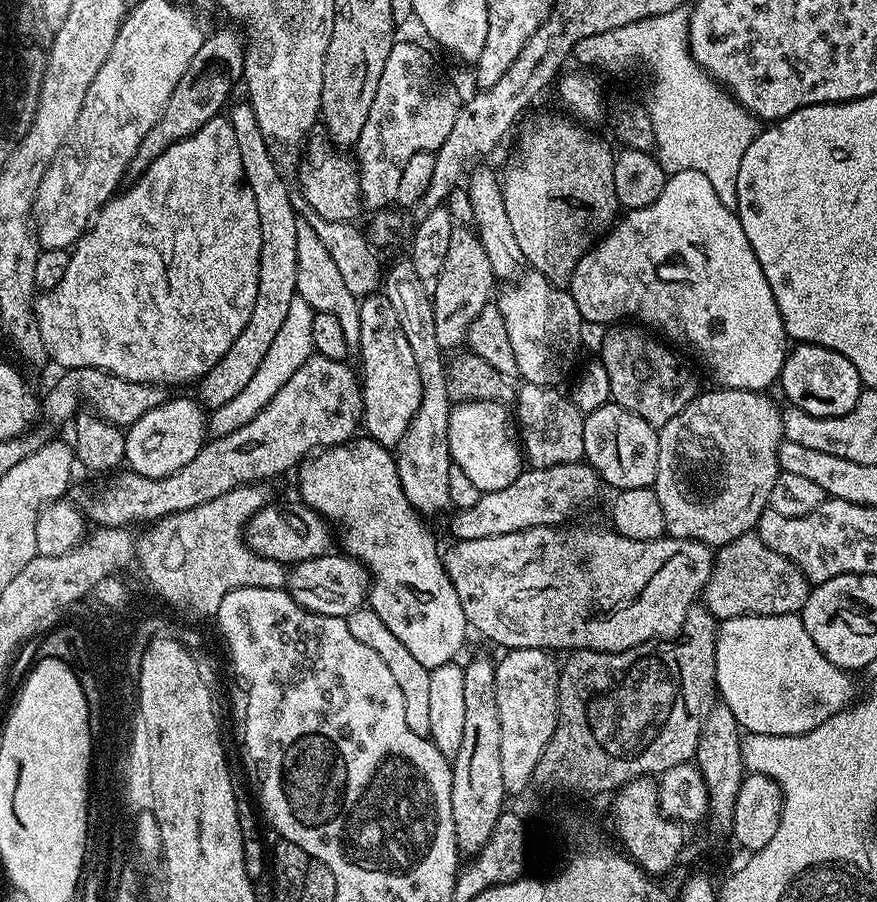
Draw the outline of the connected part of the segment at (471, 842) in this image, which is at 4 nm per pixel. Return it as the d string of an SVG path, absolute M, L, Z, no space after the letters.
M476 656L469 664L463 665L464 705L466 719L462 730L462 746L458 746L458 754L451 761L452 789L450 790L450 810L454 818L454 838L456 850L461 857L471 858L486 846L486 838L490 838L490 830L494 830L494 822L498 822L501 812L505 811L506 793L502 786L501 761L501 724L498 718L498 686L496 685L496 666L484 656Z

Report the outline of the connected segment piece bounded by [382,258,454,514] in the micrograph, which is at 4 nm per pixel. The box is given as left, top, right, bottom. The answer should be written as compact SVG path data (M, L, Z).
M404 258L401 264L385 271L382 276L382 295L390 298L406 334L406 343L414 353L418 376L422 378L422 402L418 402L418 414L410 422L408 432L395 449L396 469L406 498L421 513L447 509L450 505L450 470L454 467L448 449L448 420L454 403L446 392L446 356L437 341L432 297L426 280L418 276L412 261Z

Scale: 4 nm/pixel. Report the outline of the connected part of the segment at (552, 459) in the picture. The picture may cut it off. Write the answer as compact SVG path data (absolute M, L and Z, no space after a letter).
M526 383L515 389L514 420L518 425L518 440L527 463L533 468L574 464L584 455L582 426L585 413L575 405L571 395L564 393L563 396L560 391L559 387L547 388Z

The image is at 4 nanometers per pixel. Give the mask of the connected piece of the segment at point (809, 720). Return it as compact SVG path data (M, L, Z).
M799 615L739 616L719 621L716 630L716 692L723 704L730 706L745 733L801 736L812 732L853 703L852 680L848 676L851 675L845 669L834 666L834 662L814 646L814 638L806 634L806 626Z

